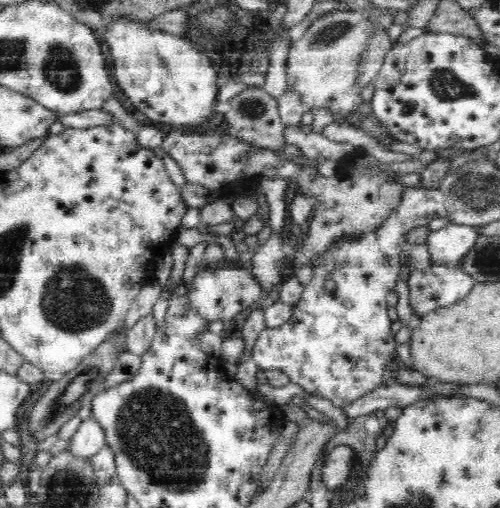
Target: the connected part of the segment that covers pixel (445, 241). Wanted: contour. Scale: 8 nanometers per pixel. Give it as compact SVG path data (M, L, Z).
M452 222L437 232L431 232L425 243L430 264L456 268L461 266L462 259L474 247L477 230Z

